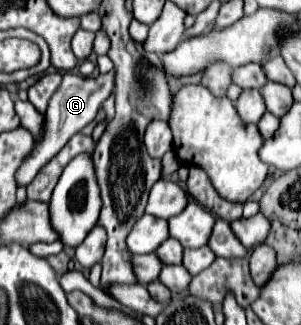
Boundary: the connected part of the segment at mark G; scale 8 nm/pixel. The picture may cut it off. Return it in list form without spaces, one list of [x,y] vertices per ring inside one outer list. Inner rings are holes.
[[[116,69],[98,77],[84,77],[74,73],[64,75],[62,85],[58,87],[58,93],[54,93],[54,97],[50,99],[50,109],[46,111],[44,141],[34,145],[32,153],[22,163],[22,169],[18,169],[18,185],[28,185],[36,177],[36,173],[42,169],[42,165],[46,165],[76,133],[80,133],[88,123],[94,121],[98,109],[114,91],[114,77],[116,77]]]

